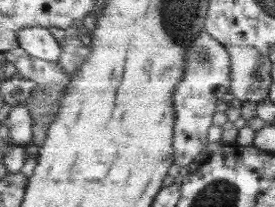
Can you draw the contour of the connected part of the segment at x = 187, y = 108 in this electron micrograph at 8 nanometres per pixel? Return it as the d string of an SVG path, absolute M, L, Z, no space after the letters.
M204 30L190 42L189 65L186 66L186 78L178 84L174 94L174 103L177 104L177 135L174 138L175 163L188 167L196 161L200 153L210 143L210 127L214 125L214 115L218 111L218 103L222 97L231 93L233 86L233 59L225 43L216 39L211 32Z

